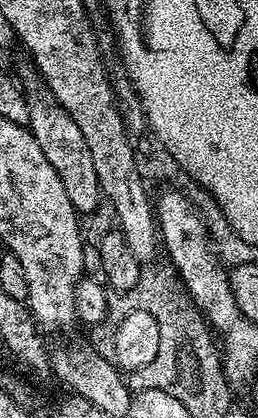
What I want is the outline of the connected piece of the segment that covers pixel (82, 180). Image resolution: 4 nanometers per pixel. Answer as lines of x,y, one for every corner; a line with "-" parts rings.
47,93
27,95
30,120
27,128
32,131
34,140
38,140
38,148
46,155
46,160
58,172
58,180
62,180
62,188
66,188
66,196
70,196
70,204
77,215
92,214
102,206
100,181
98,172
94,172
94,160
90,156
90,148
86,148
86,140
82,140
82,132
78,132
78,124
63,108
56,105
56,99

